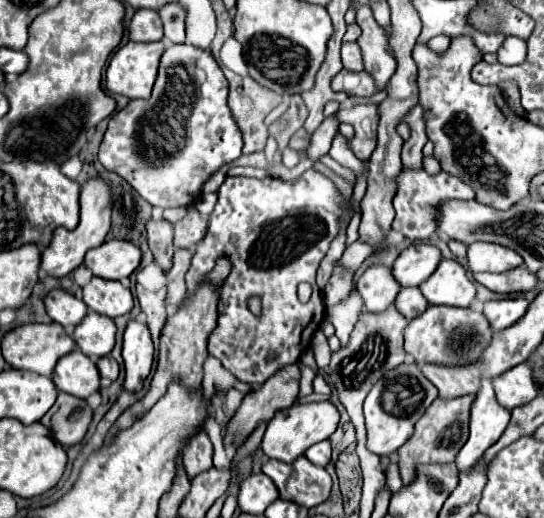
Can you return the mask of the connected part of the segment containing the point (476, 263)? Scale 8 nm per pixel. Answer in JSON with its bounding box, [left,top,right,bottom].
[468,242,524,272]

